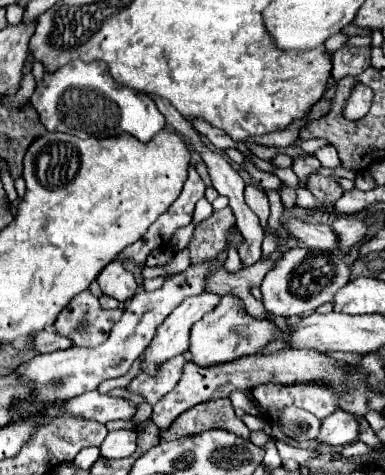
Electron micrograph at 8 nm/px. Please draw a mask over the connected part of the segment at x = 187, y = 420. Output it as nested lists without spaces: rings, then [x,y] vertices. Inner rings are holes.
[[[228,398],[208,400],[190,408],[170,426],[168,432],[162,432],[160,436],[164,440],[178,440],[184,436],[200,434],[204,430],[212,430],[212,428],[222,428],[240,436],[242,440],[250,440],[248,426],[234,414],[234,406]]]

